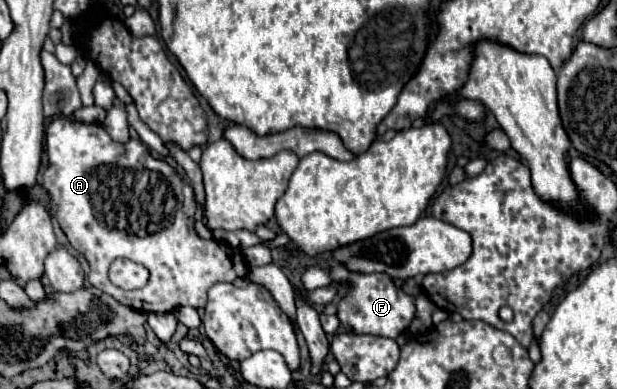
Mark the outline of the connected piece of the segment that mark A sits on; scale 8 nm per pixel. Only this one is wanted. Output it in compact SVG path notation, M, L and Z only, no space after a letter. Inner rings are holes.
M57 118L57 120L51 120L47 130L45 130L45 150L47 150L47 158L49 158L49 168L43 172L43 188L49 192L51 196L51 202L55 206L55 220L59 222L61 230L65 232L69 244L87 258L89 266L91 266L91 274L89 274L89 282L107 292L109 296L113 296L117 302L129 306L129 308L135 308L139 312L171 312L171 310L177 310L181 306L191 306L191 308L205 308L207 304L207 290L217 284L217 282L235 282L239 276L243 276L245 272L239 272L237 268L237 260L235 260L235 250L229 248L227 244L221 244L217 240L201 240L197 238L197 234L193 232L193 212L195 212L195 194L193 194L193 188L173 170L173 166L169 166L165 160L159 160L159 158L153 158L151 152L147 150L147 146L141 142L141 140L129 140L129 142L115 142L107 130L101 126L101 124L83 124L83 122L75 122L75 120L69 120L69 118ZM117 258L129 258L133 262L139 262L143 264L147 270L149 270L149 282L147 286L143 286L141 290L133 290L133 292L127 292L127 290L121 290L117 288L115 284L111 284L107 272L109 272L109 264Z

